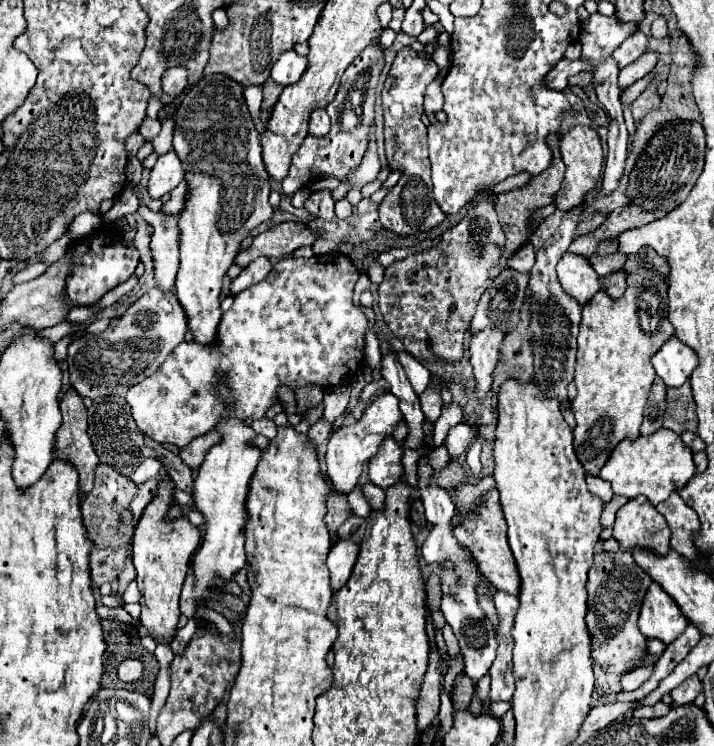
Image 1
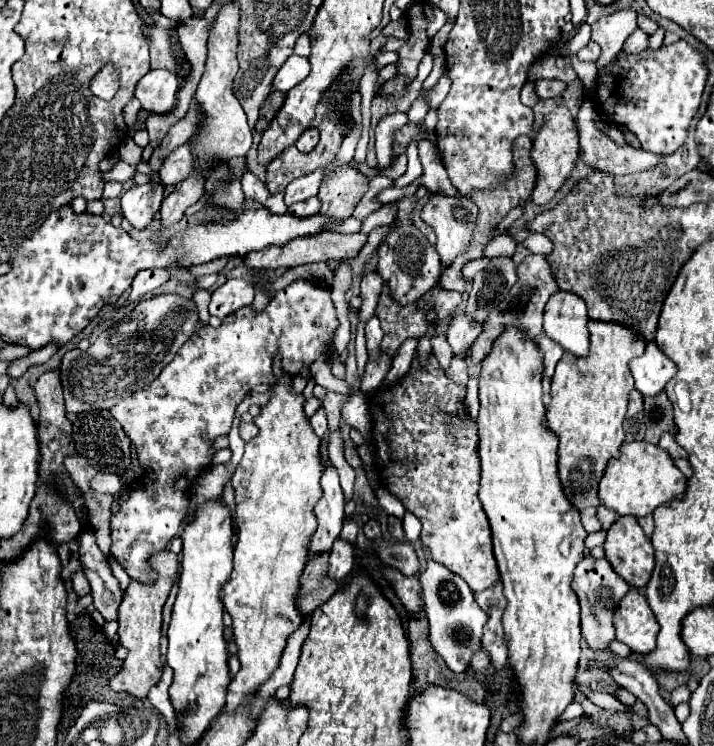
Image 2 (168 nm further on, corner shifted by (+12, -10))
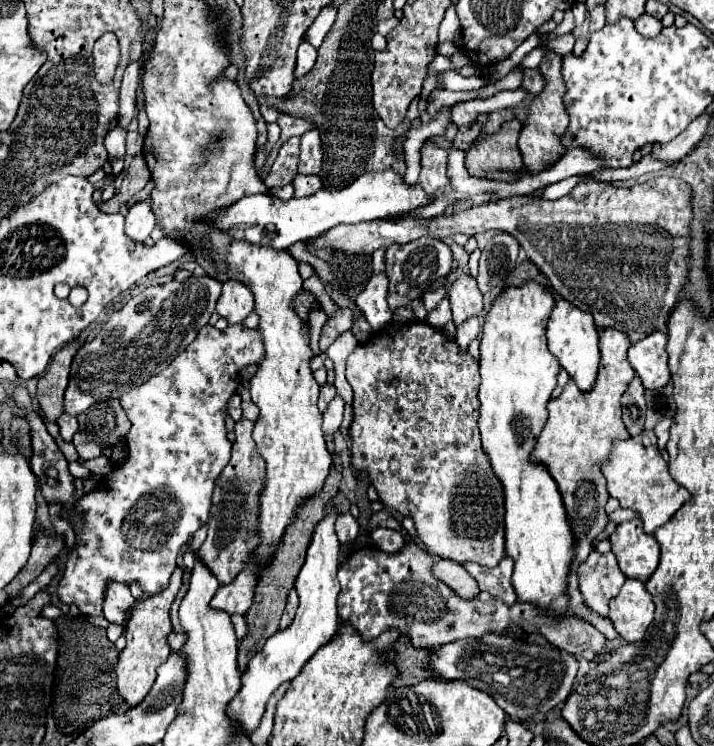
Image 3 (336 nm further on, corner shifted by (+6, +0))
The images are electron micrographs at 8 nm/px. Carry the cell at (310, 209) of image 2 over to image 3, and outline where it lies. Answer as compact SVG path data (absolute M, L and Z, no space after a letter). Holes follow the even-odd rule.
M298 174L292 180L292 186L294 186L296 196L302 198L302 196L312 196L314 192L322 190L322 180L318 176L302 176L302 174Z

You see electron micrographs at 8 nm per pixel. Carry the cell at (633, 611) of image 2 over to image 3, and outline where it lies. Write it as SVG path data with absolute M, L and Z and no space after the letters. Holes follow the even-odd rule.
M626 580L608 606L608 618L618 636L626 642L638 642L644 638L654 620L654 602L640 580Z

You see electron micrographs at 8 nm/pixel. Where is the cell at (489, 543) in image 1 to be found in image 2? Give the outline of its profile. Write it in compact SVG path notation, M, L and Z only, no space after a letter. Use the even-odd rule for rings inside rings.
M432 356L424 368L412 362L412 370L390 390L374 392L368 396L372 412L372 446L378 454L376 468L380 478L388 484L388 490L404 504L406 510L418 516L422 522L422 544L426 544L436 562L462 576L474 592L488 590L500 580L498 566L492 552L492 534L488 518L478 500L480 486L480 462L476 456L478 426L464 408L466 388L446 378L444 370Z

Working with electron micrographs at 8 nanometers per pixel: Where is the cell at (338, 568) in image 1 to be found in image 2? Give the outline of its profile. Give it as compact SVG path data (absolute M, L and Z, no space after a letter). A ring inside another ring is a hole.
M336 540L332 550L330 550L330 568L328 568L328 576L332 580L344 580L346 574L350 574L350 570L354 568L354 548L350 542L346 540Z

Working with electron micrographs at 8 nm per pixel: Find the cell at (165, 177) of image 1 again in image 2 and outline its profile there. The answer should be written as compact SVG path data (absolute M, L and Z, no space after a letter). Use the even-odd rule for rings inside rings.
M146 182L142 186L132 186L122 194L122 214L138 230L146 228L154 214L160 210L164 200L162 182Z

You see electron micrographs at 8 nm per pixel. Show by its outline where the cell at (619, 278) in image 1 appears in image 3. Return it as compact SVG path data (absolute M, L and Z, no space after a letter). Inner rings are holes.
M672 176L652 178L650 182L636 184L632 188L614 188L612 184L600 182L580 182L572 192L558 200L542 200L532 196L512 196L504 200L494 200L488 204L472 206L470 210L454 212L450 216L440 214L436 218L402 218L402 220L372 220L358 224L334 226L330 232L314 238L312 242L320 248L344 250L356 254L372 254L378 248L388 248L392 244L406 244L420 236L448 238L454 234L474 236L486 230L502 230L512 234L524 248L528 260L548 278L554 292L564 300L572 302L576 308L590 312L598 330L618 328L626 332L628 340L634 344L646 338L650 332L666 330L668 314L672 312L678 292L682 290L688 276L688 224L692 218L692 198L690 186Z

